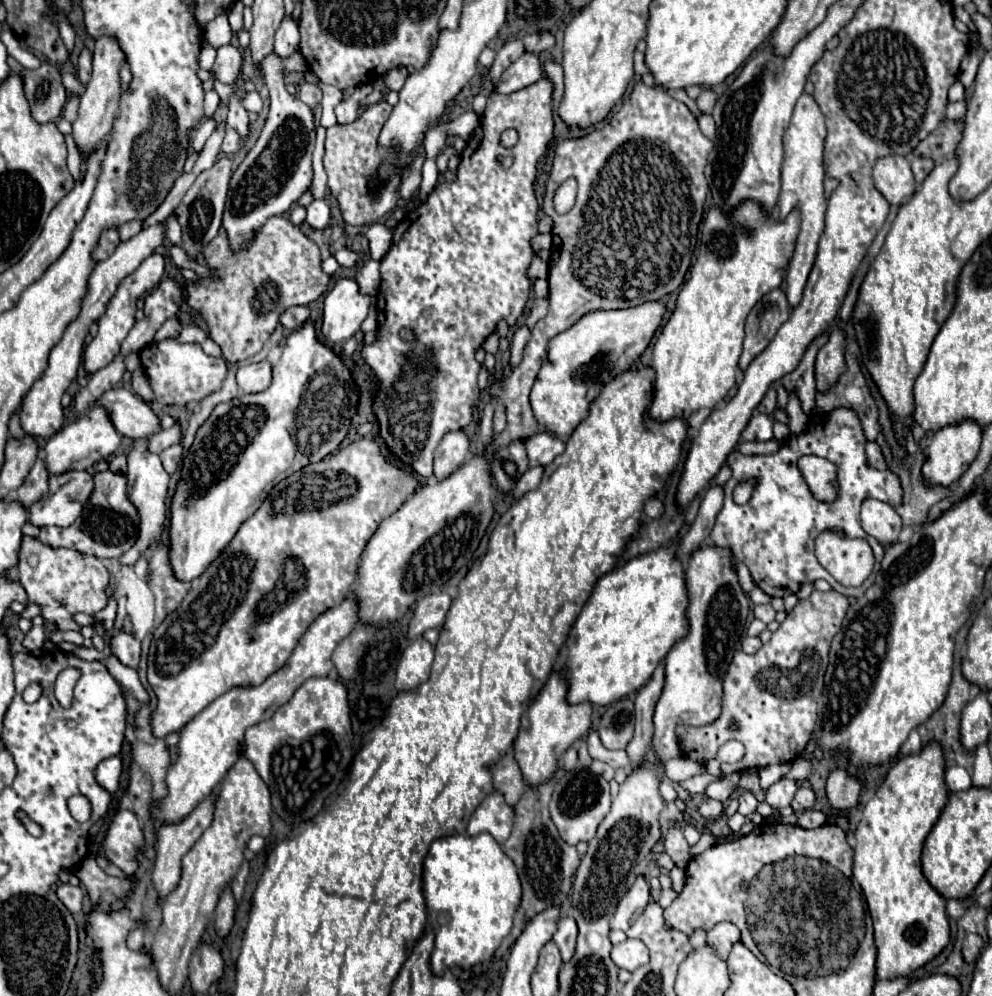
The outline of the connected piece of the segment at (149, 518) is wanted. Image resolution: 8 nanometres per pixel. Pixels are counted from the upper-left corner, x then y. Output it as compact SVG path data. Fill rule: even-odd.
M147 438L143 440L133 440L131 450L127 454L127 494L129 500L137 506L139 516L141 516L141 530L139 530L139 540L137 544L125 552L123 556L117 558L117 564L121 566L133 566L137 562L137 558L141 556L141 552L145 548L149 548L151 540L159 542L161 538L161 530L163 530L163 522L165 522L165 496L167 496L167 486L169 486L169 474L163 470L161 460L157 454L151 454L147 448Z

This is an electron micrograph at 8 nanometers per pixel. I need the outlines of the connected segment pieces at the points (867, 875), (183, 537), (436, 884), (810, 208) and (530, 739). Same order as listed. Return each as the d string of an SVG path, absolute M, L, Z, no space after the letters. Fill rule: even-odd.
M929 742L915 756L905 756L887 772L883 784L875 796L863 808L863 818L855 830L855 864L853 876L861 884L863 894L869 904L869 912L875 926L877 944L877 978L897 978L909 976L913 970L921 968L933 960L949 942L949 922L945 904L947 900L927 882L921 872L921 848L937 822L943 806L949 800L945 788L945 758L939 742Z
M305 322L299 330L291 332L291 336L287 338L285 342L285 348L283 348L283 354L281 354L281 360L277 362L277 366L273 366L273 382L271 386L265 390L265 392L259 392L259 394L243 394L239 400L229 400L229 402L223 402L219 404L211 416L207 418L207 422L197 430L197 436L195 436L195 442L189 450L189 454L185 456L183 460L183 466L181 466L181 478L177 482L177 490L173 494L173 500L171 500L171 520L169 520L169 562L171 562L171 570L175 572L175 578L177 580L183 580L183 582L191 582L195 578L199 578L209 566L211 562L215 560L215 556L219 556L219 552L223 552L223 548L227 548L227 544L233 540L233 536L237 534L239 526L259 508L259 504L263 502L265 498L265 492L273 486L273 482L277 478L283 478L283 476L289 476L291 472L297 472L301 470L303 466L311 464L311 462L319 462L323 460L327 454L331 454L333 450L337 450L337 446L343 442L349 426L351 426L351 418L355 416L355 410L357 410L357 386L349 374L349 370L345 368L343 360L331 350L327 348L325 344L321 344L317 340L317 334L315 334L315 326L313 322Z
M491 834L477 836L447 836L431 844L423 862L423 896L427 904L427 918L435 932L435 948L431 954L431 970L435 976L443 976L445 970L455 966L467 970L493 956L501 940L511 930L513 914L521 902L521 884L515 872L515 864L493 840Z
M801 94L801 98L795 104L793 116L789 126L785 128L783 134L783 150L785 150L785 160L781 168L781 194L779 194L779 218L785 218L795 206L801 210L801 230L797 236L795 252L789 262L789 272L787 272L787 300L791 308L795 308L803 296L803 288L807 284L809 272L815 262L817 254L817 242L823 234L823 216L825 216L825 198L823 198L823 180L825 180L825 170L823 170L823 146L825 146L825 116L819 110L819 104L811 94Z
M555 674L547 680L539 696L531 702L529 710L521 718L521 732L513 744L513 752L527 784L543 784L543 780L551 780L551 776L555 776L555 764L559 764L563 752L591 728L591 706L587 702L571 706L567 704L565 696L567 682L563 674Z

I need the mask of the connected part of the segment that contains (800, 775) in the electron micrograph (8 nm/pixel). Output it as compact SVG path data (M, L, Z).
M795 760L791 770L785 774L789 780L797 780L797 782L803 782L807 780L811 774L811 764L807 760Z

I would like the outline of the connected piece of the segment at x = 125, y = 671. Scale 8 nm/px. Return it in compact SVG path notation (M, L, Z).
M115 656L103 658L103 664L105 664L105 666L109 668L109 672L119 680L121 686L125 686L125 688L129 688L129 690L133 690L133 692L137 694L137 700L139 700L141 704L149 700L145 688L139 684L139 678L137 678L137 670L135 670L135 668L127 668L127 666L121 664Z

